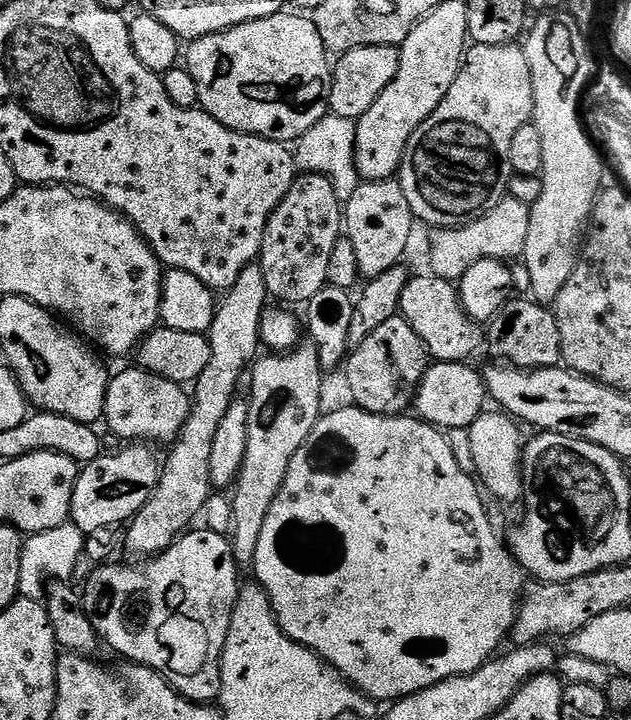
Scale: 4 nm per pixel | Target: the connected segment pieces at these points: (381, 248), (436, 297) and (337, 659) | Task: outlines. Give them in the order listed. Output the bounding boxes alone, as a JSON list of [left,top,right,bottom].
[[342,179,414,281],[399,274,486,364],[252,406,526,702]]

